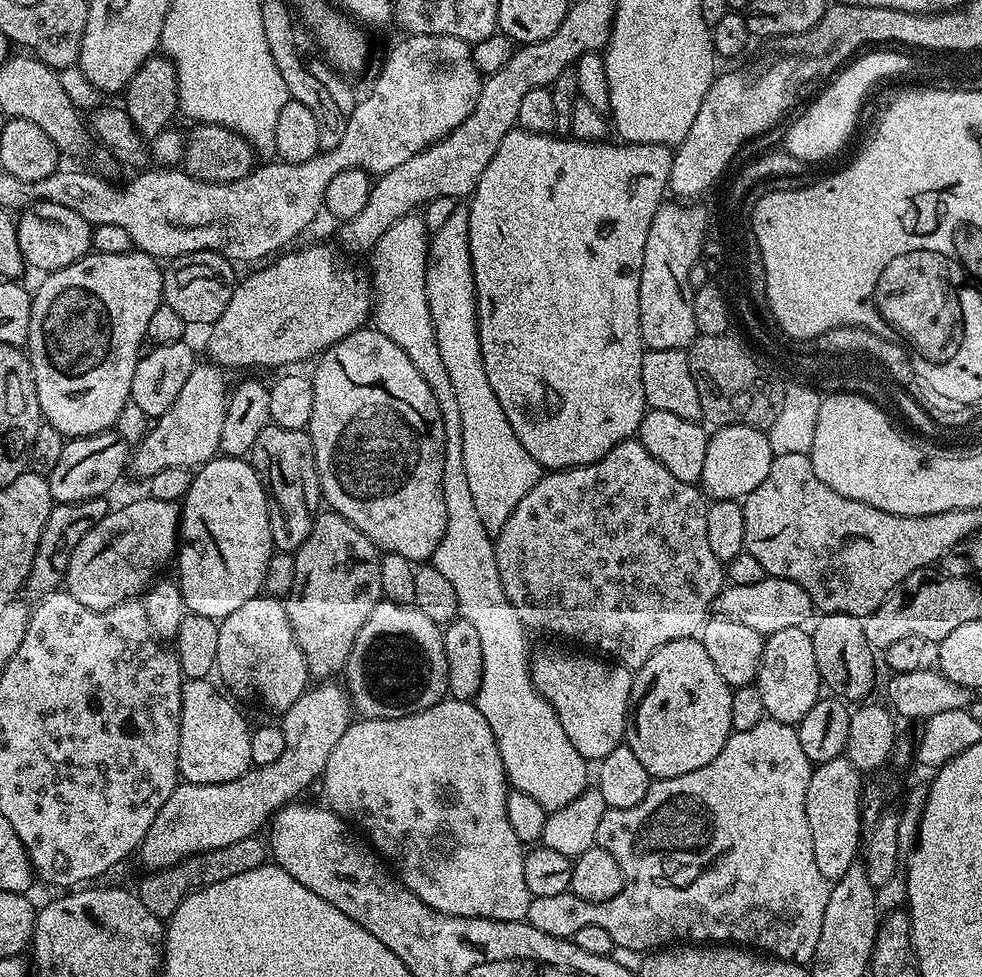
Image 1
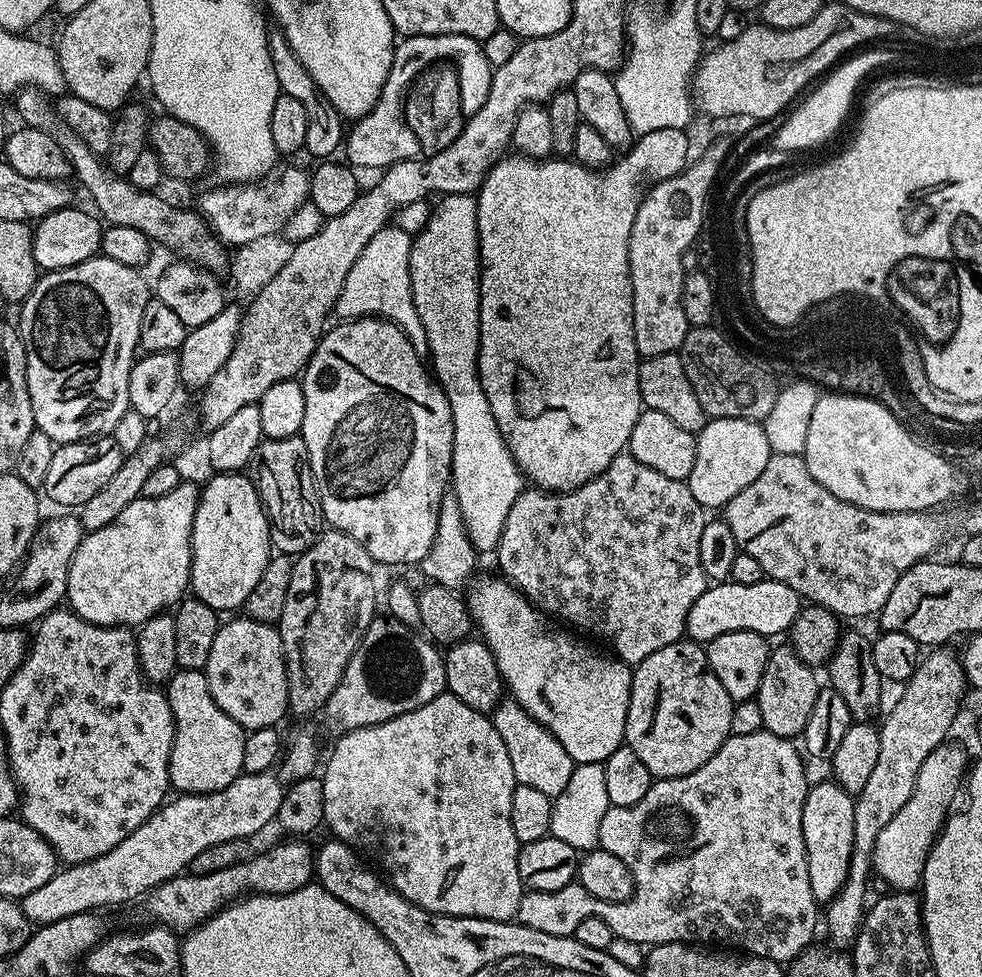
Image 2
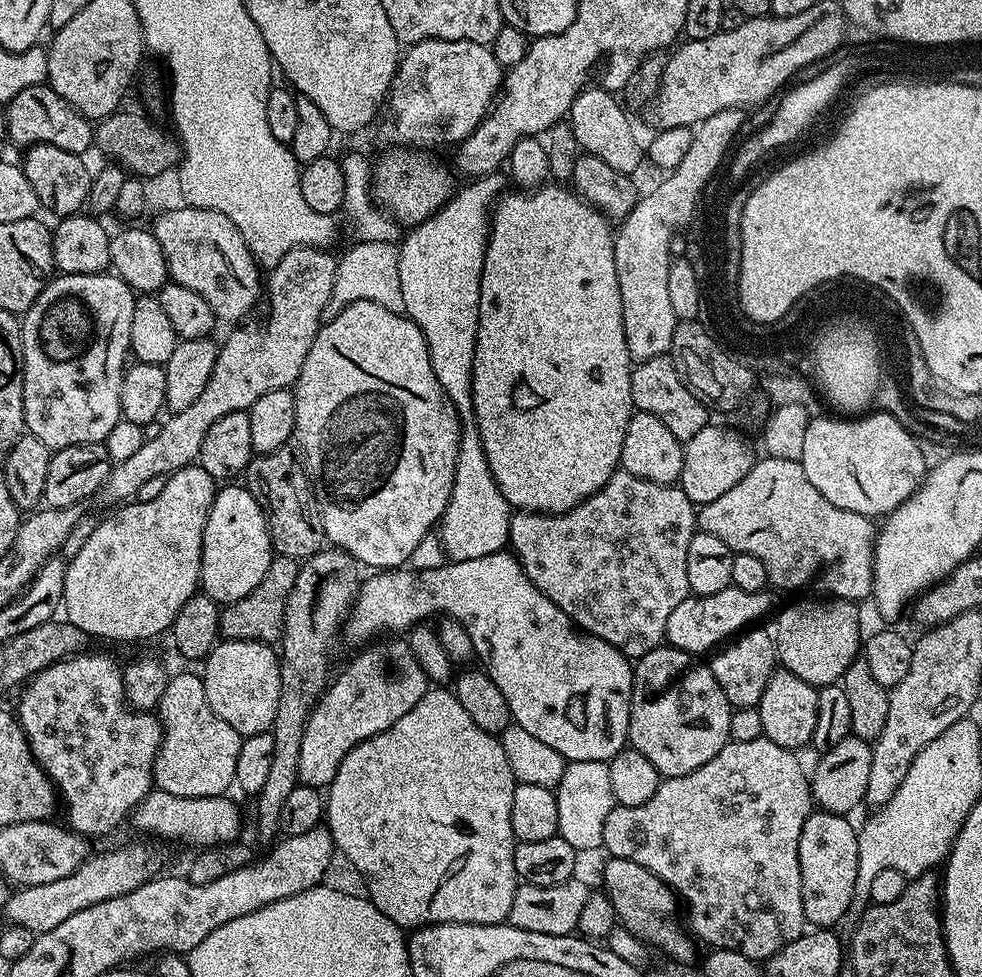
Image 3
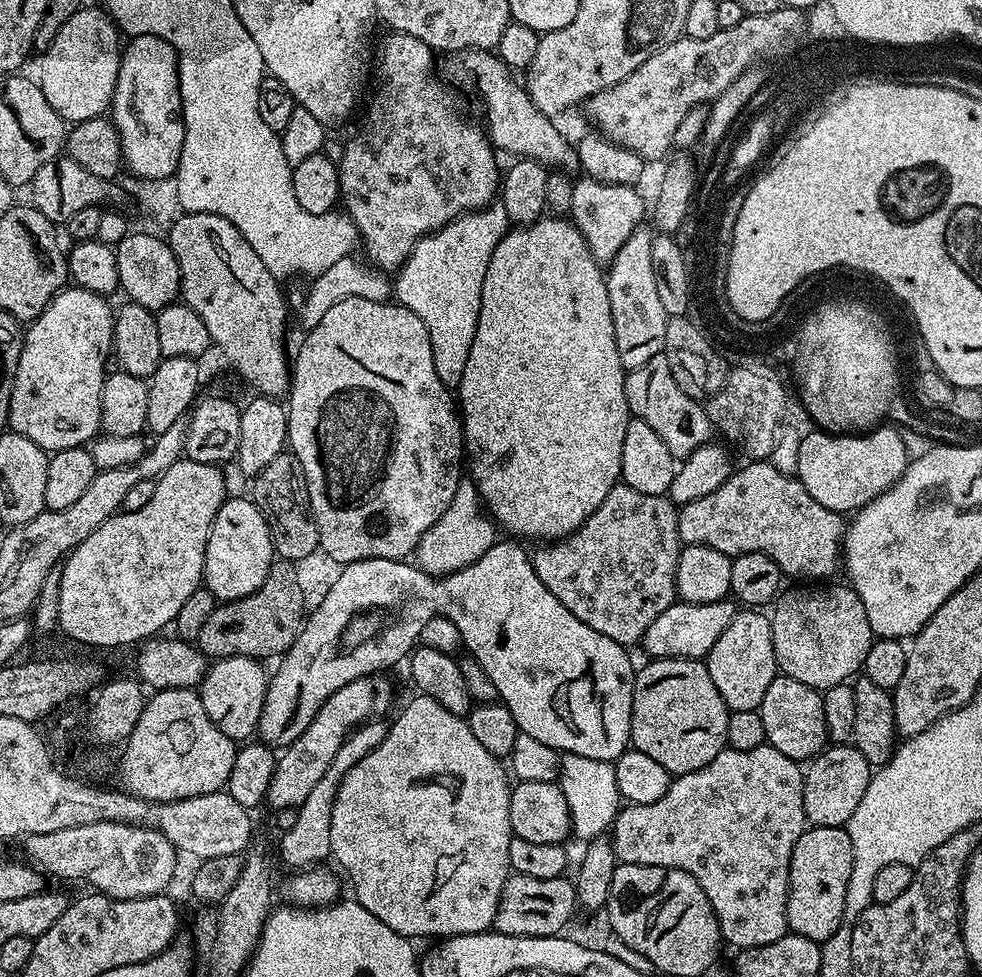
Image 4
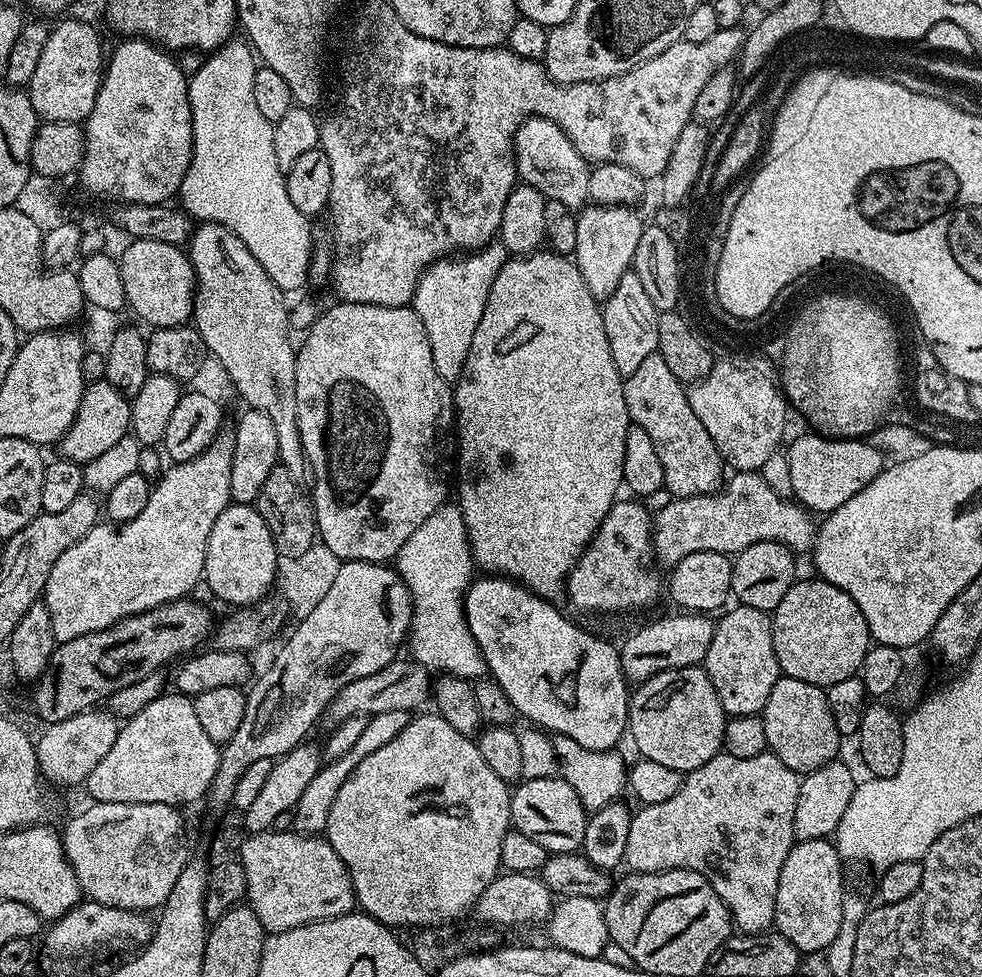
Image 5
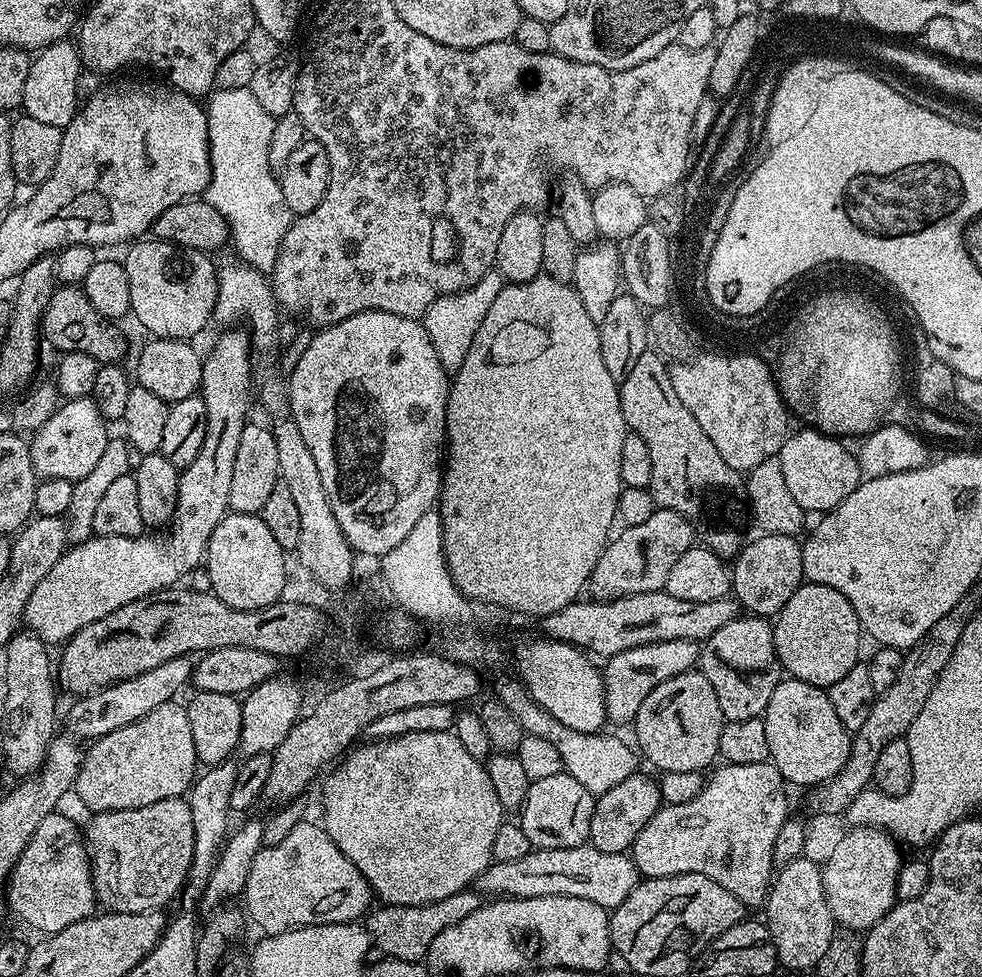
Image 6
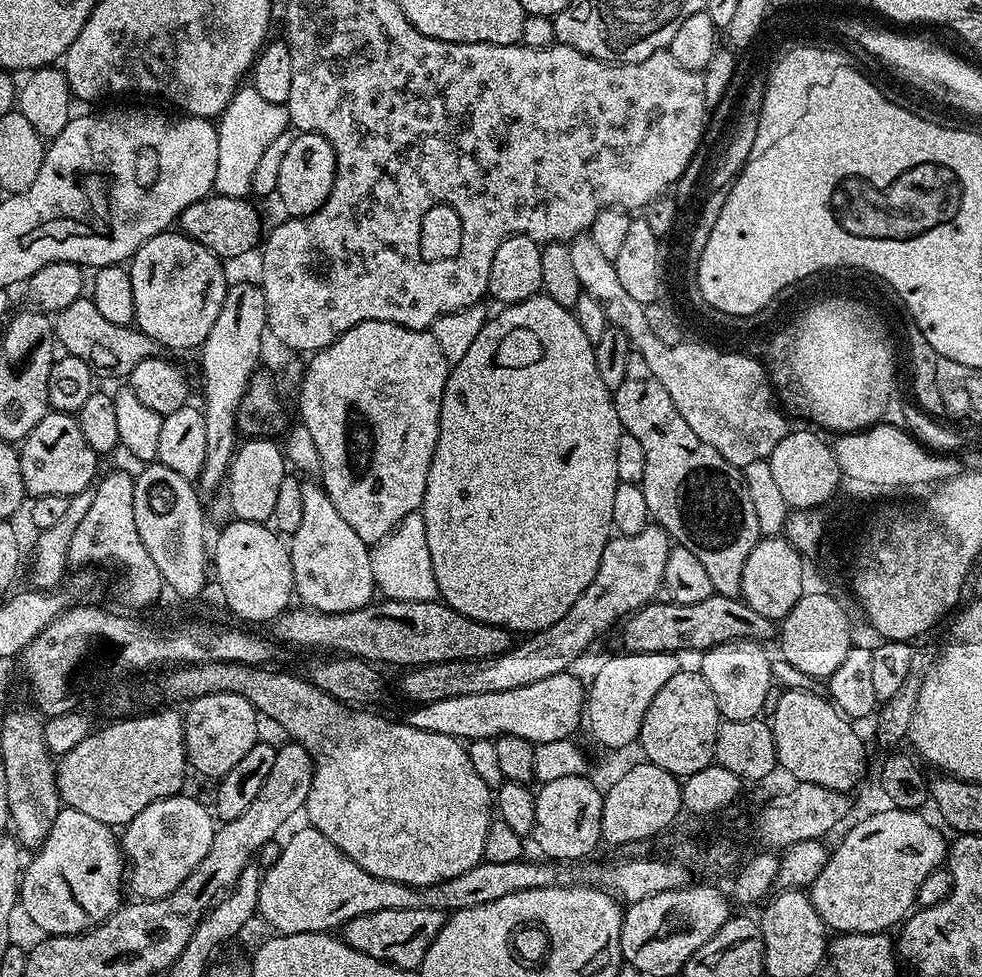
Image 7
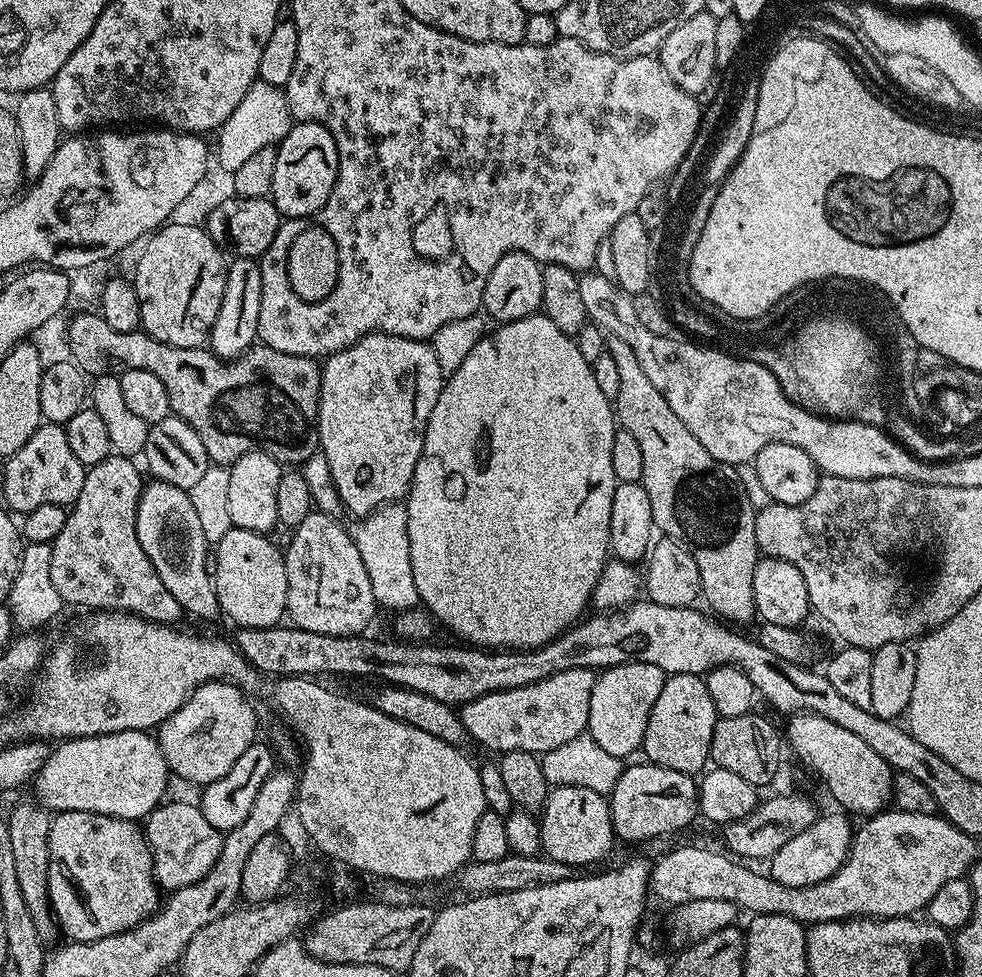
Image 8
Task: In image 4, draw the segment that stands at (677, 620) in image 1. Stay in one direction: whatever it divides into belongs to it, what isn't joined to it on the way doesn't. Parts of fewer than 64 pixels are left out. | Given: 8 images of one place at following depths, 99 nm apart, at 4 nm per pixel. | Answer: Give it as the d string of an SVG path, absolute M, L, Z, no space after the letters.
M617 482L610 494L606 494L606 502L602 502L578 530L560 540L541 543L531 557L538 578L542 578L542 586L546 586L574 618L586 622L590 630L614 638L614 642L633 646L643 641L646 630L650 630L650 622L654 622L662 610L677 603L676 571L681 547L677 505L667 495L638 494L638 490Z

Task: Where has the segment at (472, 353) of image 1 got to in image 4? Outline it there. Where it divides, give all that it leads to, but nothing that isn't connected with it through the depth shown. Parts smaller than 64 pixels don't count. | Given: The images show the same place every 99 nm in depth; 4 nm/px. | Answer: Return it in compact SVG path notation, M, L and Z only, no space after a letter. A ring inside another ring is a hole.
M493 202L479 212L465 212L437 232L423 236L395 273L395 299L422 318L422 326L430 334L434 370L438 370L438 378L450 390L459 389L466 358L470 358L470 346L474 346L482 306L482 282L486 266L490 266L490 254L494 254L494 246L502 242L509 230L504 204ZM461 479L458 490L454 490L454 502L446 506L446 514L422 534L414 553L415 563L430 576L446 576L478 562L498 543L497 525L486 511L476 485L471 479Z

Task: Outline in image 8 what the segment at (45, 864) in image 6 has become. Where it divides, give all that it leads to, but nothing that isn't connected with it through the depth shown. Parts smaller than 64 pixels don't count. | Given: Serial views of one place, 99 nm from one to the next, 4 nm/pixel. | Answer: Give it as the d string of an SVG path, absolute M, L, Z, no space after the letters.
M69 810L61 812L53 819L50 826L50 874L48 875L48 901L52 904L52 914L61 933L65 932L69 941L81 944L94 942L98 938L106 938L110 934L122 934L143 920L154 915L162 903L162 892L156 883L156 875L152 869L152 851L148 848L148 841L144 839L143 827L135 820L123 820L106 814L94 814L83 810Z

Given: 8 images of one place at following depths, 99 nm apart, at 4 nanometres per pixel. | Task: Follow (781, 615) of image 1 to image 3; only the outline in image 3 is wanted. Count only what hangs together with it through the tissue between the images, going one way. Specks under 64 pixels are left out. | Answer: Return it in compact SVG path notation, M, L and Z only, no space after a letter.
M727 588L718 590L718 594L698 596L689 594L685 600L678 602L678 607L670 614L670 622L666 622L665 641L671 647L693 654L711 653L717 646L733 639L737 634L751 629L753 625L772 608L771 591L751 592Z

